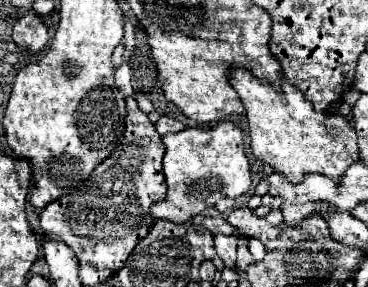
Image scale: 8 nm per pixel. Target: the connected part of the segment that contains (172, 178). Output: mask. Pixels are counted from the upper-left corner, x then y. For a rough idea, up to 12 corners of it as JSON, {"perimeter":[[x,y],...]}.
{"perimeter":[[225,120],[163,136],[167,196],[187,224],[249,190],[243,134]]}

